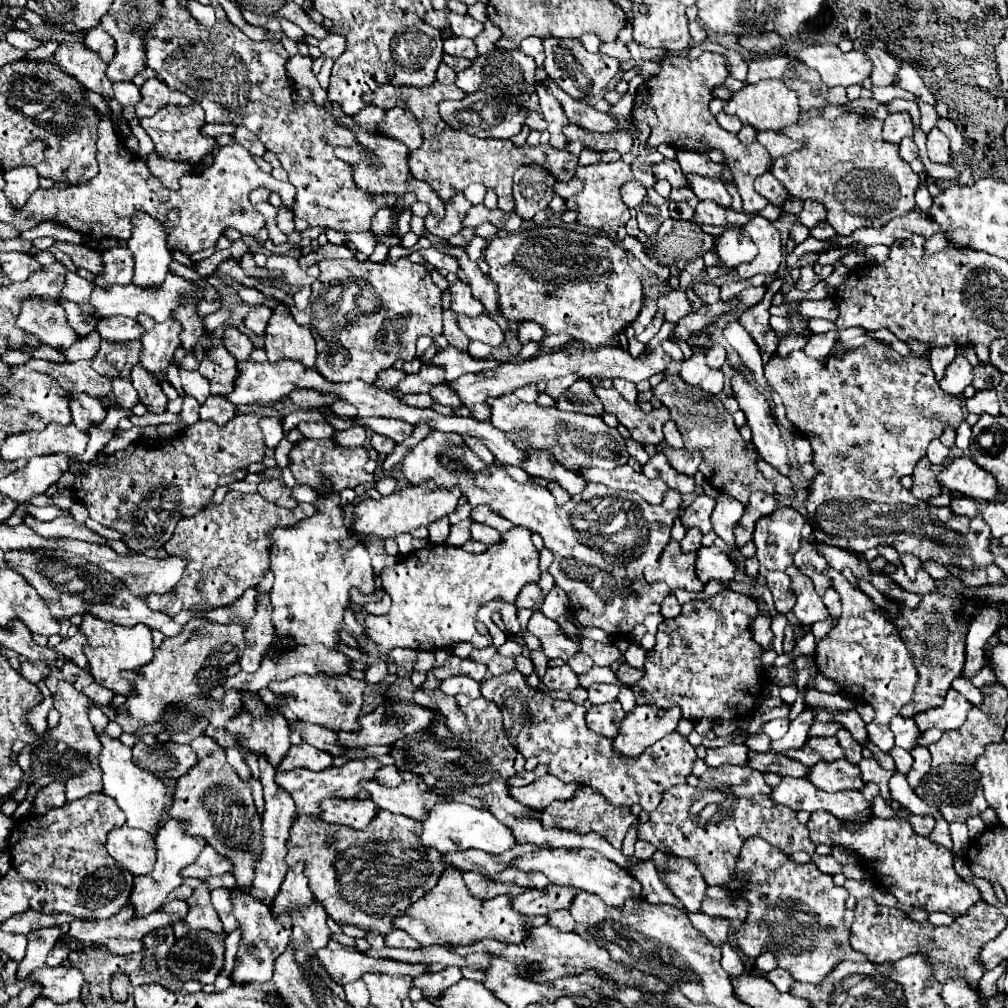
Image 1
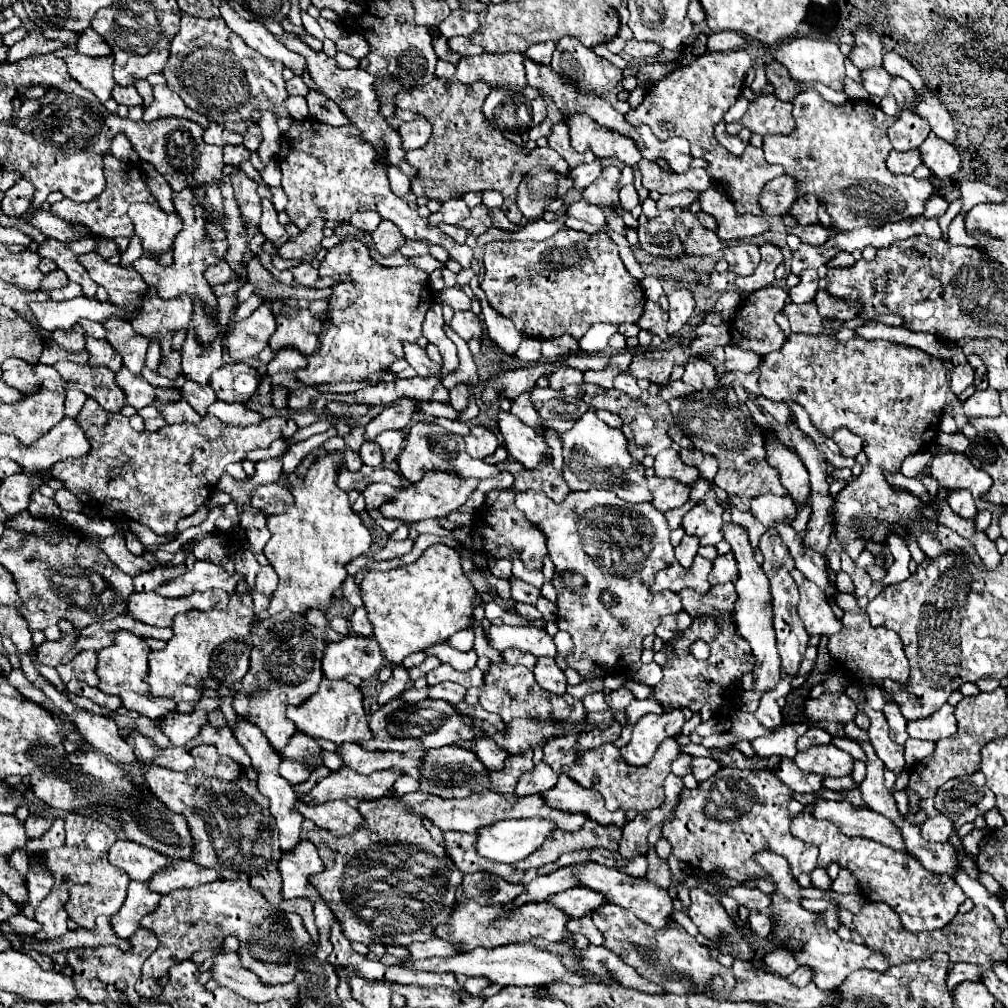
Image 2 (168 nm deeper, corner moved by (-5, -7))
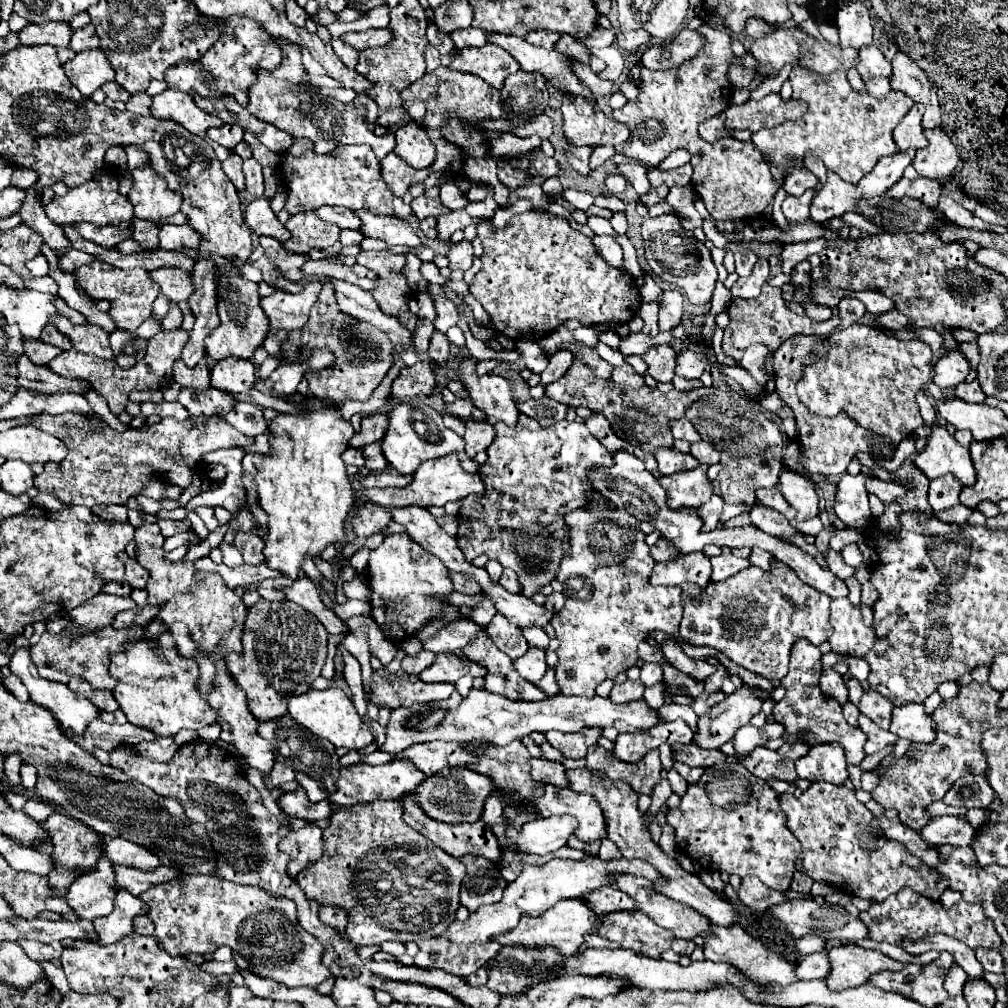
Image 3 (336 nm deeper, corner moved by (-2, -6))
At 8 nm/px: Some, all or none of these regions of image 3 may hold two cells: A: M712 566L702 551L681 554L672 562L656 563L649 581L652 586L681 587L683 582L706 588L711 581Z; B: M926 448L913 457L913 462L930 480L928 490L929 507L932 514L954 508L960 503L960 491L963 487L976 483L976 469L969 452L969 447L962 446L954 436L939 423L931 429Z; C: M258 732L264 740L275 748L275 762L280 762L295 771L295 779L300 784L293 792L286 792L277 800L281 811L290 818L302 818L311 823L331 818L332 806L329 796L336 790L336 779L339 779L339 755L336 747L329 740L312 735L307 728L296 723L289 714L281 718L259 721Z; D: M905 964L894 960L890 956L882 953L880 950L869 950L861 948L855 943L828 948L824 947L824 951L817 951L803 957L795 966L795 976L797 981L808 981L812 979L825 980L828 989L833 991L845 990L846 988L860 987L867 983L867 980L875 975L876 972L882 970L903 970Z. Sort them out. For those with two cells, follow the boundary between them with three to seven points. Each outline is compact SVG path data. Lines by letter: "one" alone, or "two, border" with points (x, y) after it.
A: one
B: two, border (930, 480), (939, 475), (951, 474), (963, 486)
C: two, border (300, 787), (312, 801), (328, 799)
D: two, border (824, 951), (826, 952), (830, 967), (823, 979)

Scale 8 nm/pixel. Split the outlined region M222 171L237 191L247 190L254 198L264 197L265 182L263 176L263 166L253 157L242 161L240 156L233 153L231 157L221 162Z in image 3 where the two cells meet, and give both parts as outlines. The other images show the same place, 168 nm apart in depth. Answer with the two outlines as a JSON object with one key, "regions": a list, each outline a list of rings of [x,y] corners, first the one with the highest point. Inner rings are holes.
{"regions":[[[[233,153],[231,157],[221,162],[222,171],[226,173],[226,176],[232,184],[236,187],[237,191],[243,191],[245,189],[245,176],[243,174],[243,161],[240,156]]],[[[253,157],[243,161],[243,174],[245,176],[245,189],[254,198],[264,197],[265,182],[263,166]]]]}

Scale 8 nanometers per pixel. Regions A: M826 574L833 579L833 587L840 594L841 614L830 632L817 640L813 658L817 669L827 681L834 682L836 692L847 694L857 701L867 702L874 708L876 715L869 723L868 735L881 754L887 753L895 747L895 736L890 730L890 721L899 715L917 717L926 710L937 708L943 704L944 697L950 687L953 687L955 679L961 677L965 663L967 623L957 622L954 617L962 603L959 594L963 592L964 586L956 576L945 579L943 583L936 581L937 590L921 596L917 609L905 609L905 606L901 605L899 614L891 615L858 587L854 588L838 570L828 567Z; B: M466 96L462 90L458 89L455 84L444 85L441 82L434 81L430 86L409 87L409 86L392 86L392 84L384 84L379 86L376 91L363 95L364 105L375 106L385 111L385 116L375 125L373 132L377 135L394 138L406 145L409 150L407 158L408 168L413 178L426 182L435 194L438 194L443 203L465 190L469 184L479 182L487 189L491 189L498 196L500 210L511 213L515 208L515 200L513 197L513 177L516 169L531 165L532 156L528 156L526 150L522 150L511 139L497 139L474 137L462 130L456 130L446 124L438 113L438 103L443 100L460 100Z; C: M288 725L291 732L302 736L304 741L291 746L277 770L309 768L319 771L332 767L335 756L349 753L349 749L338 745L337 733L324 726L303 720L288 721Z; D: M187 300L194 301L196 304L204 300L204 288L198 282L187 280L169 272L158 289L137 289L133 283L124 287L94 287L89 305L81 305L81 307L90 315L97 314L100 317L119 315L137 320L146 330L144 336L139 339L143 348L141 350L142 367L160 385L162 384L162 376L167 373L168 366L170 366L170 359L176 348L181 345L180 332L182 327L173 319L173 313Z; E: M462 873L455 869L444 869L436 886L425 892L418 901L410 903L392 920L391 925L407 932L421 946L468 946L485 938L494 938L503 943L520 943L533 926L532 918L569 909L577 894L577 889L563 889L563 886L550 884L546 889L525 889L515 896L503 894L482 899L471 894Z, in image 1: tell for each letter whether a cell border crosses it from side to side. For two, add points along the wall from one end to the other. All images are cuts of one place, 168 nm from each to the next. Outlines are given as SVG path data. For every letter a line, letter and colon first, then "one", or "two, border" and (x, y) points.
A: two, border (891, 615), (913, 656), (918, 674), (916, 688), (899, 714)
B: two, border (384, 110), (398, 106), (407, 109), (414, 117), (422, 138), (421, 143), (409, 151)
C: two, border (304, 741), (319, 749), (334, 756)
D: two, border (136, 319), (141, 315), (149, 316), (158, 322), (167, 318), (172, 319)
E: two, border (514, 896), (510, 900), (511, 907), (517, 913), (525, 915), (530, 919)

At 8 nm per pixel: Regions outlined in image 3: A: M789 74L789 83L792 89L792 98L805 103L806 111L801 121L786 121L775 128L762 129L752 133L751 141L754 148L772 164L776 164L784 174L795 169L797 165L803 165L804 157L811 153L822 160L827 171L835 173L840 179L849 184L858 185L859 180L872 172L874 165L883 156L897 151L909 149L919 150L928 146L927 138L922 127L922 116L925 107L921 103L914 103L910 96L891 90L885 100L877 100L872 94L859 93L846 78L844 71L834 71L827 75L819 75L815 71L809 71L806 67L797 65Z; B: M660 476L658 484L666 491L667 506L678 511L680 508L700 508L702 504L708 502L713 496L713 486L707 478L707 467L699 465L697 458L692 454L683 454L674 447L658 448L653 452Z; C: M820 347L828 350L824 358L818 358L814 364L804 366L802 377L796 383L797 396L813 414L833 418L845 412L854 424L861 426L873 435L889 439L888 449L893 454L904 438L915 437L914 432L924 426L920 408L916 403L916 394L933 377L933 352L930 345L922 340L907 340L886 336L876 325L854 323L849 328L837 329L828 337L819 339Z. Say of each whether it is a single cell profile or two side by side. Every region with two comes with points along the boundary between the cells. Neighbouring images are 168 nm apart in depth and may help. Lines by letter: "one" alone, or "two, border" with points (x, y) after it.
A: two, border (915, 103), (891, 131), (892, 139), (899, 150)
B: two, border (699, 465), (681, 471), (663, 475)
C: one

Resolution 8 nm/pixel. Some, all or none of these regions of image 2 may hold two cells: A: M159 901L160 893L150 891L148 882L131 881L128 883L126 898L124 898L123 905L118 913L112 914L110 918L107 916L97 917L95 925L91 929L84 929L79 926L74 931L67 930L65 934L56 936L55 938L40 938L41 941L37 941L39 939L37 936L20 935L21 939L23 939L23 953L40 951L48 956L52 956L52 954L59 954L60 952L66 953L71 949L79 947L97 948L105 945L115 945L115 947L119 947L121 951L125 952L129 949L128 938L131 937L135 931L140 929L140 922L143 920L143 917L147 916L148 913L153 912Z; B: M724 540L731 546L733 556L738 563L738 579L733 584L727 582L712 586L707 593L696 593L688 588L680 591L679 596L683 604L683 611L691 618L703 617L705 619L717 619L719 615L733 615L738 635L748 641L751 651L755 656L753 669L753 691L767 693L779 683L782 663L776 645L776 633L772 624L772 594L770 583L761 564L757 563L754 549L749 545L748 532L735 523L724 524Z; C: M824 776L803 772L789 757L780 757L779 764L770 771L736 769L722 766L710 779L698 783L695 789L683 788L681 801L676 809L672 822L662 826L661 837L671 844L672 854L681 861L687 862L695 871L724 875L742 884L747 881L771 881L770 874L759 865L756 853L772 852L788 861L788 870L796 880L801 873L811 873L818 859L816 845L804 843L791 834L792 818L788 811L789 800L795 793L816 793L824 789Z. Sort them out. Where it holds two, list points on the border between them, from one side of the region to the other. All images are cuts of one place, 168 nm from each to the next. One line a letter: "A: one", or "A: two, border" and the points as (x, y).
A: two, border (110, 917), (110, 929), (120, 938), (127, 939)
B: two, border (734, 583), (737, 601), (733, 607), (733, 614)
C: two, border (771, 772), (782, 782), (792, 792)

